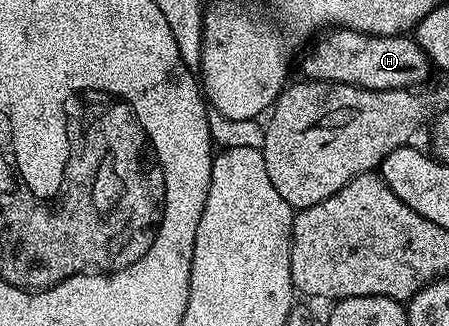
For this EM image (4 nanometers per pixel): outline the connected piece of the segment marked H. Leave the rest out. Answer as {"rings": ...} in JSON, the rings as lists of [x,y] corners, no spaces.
{"rings":[[[335,26],[324,31],[315,42],[303,56],[302,75],[309,80],[332,80],[338,84],[352,84],[380,92],[422,85],[426,81],[423,79],[433,72],[433,65],[419,43],[407,34],[367,36],[363,32],[354,32],[351,28]]]}

